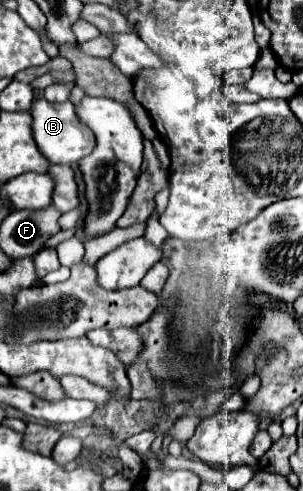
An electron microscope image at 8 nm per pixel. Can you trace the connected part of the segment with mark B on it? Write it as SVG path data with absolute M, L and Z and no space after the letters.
M43 100L33 102L31 106L31 116L33 116L33 138L41 150L41 154L51 162L51 164L77 164L81 158L89 156L95 148L95 136L93 132L77 120L75 114L75 104L63 102L63 104L53 104Z

